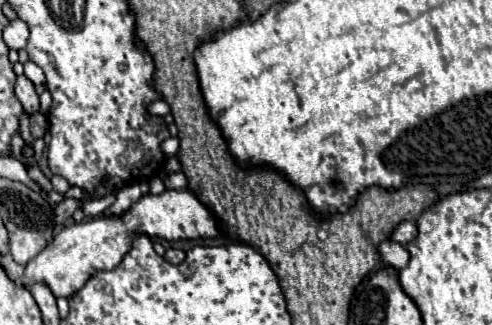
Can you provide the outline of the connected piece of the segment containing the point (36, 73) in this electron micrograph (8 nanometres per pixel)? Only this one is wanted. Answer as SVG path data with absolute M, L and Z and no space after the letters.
M26 62L26 64L24 64L24 74L26 74L34 84L44 84L44 82L46 82L44 70L42 70L38 64L34 64L34 62Z

